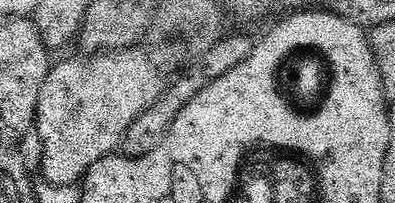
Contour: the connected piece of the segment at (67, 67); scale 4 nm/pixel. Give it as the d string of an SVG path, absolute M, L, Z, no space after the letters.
M142 45L127 51L86 53L81 57L83 59L66 59L51 66L38 102L36 135L42 138L41 178L57 187L81 184L96 161L115 154L121 148L118 146L122 139L124 143L129 136L135 121L166 94L168 84L179 74L178 59L166 47L154 47L149 51Z

